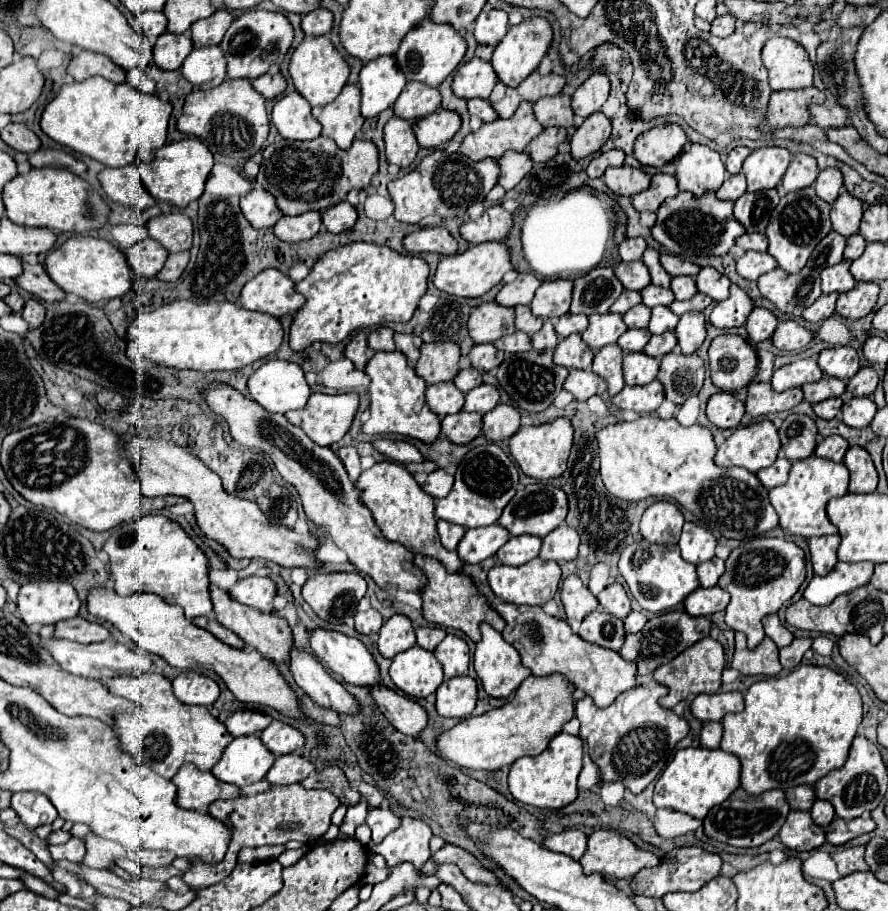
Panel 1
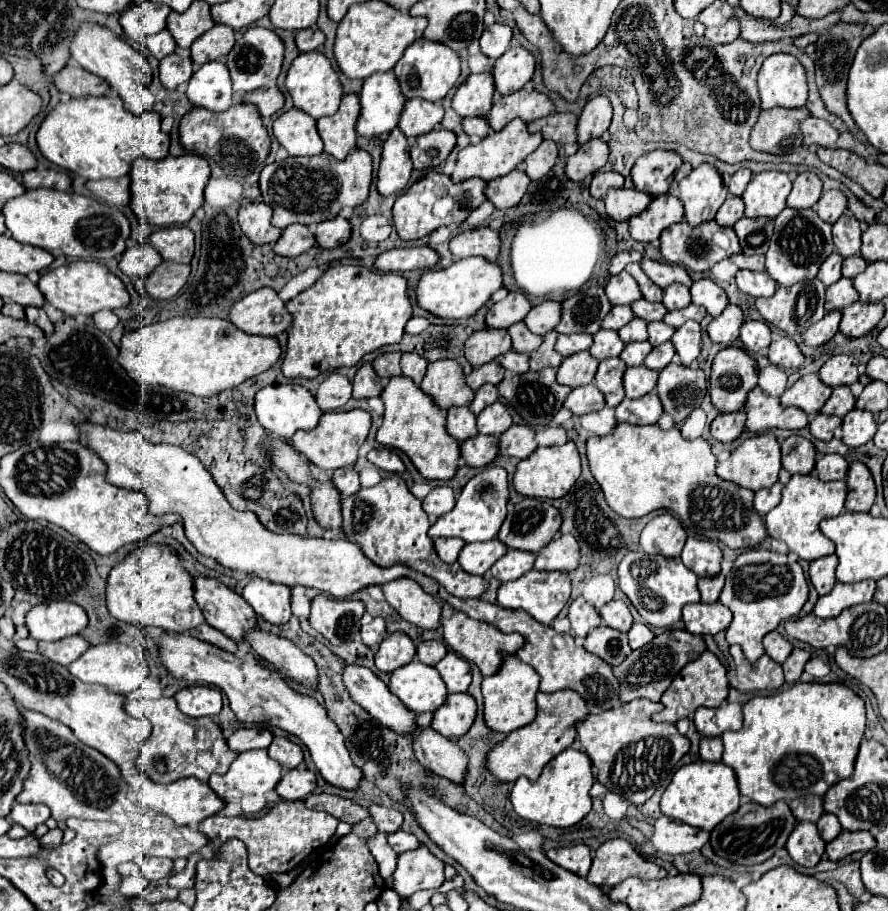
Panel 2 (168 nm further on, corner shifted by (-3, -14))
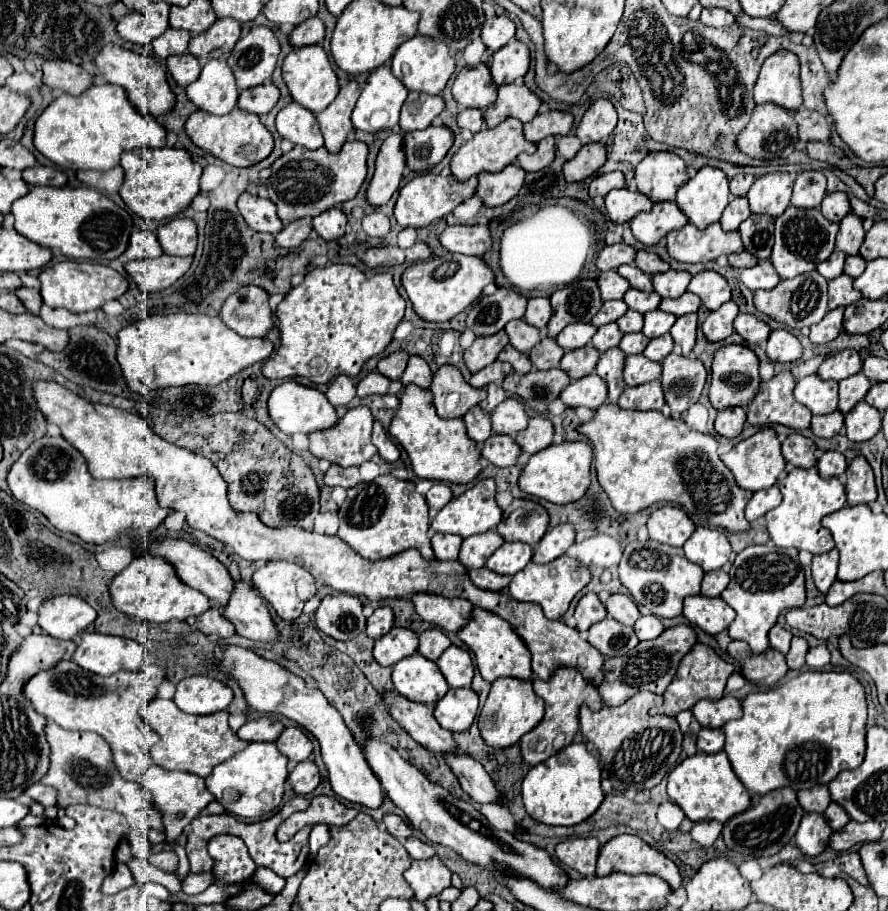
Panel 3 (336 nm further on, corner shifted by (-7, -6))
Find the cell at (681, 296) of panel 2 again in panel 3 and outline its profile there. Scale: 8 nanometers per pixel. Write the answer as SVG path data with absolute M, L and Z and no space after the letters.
M668 270L662 274L654 274L652 276L654 292L658 292L662 298L678 298L680 294L686 292L690 278L692 274L682 270Z

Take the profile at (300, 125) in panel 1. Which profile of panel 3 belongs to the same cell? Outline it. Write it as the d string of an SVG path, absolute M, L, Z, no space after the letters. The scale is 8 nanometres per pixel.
M290 102L286 108L282 108L278 112L276 128L278 128L282 138L288 138L298 146L304 146L310 150L324 146L314 114L308 112L298 102Z

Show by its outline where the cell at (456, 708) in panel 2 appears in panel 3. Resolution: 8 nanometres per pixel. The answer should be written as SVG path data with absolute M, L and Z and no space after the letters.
M450 688L436 704L434 718L450 732L464 732L472 726L478 712L478 694L472 688Z

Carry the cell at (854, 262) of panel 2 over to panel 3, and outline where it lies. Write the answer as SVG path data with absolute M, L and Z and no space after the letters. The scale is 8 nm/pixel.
M852 254L852 256L846 256L846 264L844 264L844 274L852 276L852 278L858 278L866 268L866 260L860 258L858 254Z

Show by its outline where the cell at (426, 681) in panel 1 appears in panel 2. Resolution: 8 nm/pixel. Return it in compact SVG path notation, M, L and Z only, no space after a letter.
M412 660L404 668L394 670L390 690L412 712L434 712L448 696L440 674L420 660Z

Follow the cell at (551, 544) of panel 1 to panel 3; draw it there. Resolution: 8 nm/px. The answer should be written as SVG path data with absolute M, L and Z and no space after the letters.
M558 524L556 528L550 528L544 534L544 538L538 542L532 562L546 564L560 558L574 544L574 538L576 538L576 532L572 524Z

